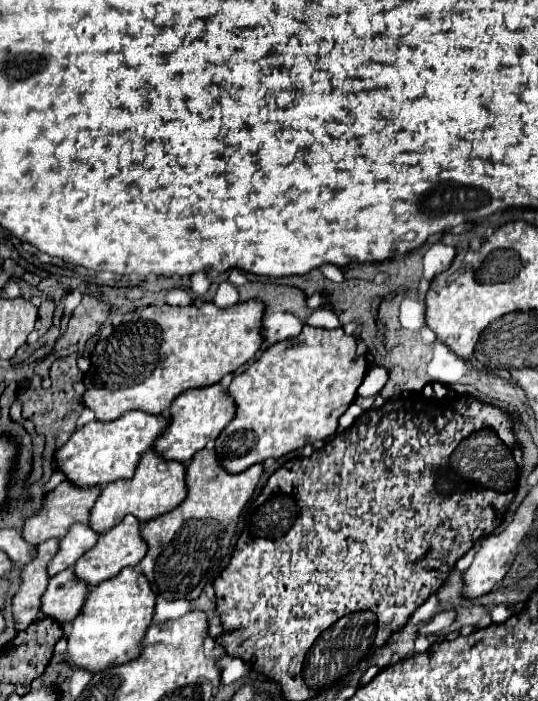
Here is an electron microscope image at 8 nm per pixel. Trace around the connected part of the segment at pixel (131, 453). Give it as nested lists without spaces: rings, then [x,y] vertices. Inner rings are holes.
[[[126,412],[116,422],[100,422],[94,420],[82,428],[78,428],[70,440],[56,450],[56,462],[58,468],[68,476],[70,482],[76,486],[94,486],[94,484],[110,484],[114,480],[132,478],[136,464],[140,456],[154,446],[158,436],[164,432],[164,428],[170,426],[170,418],[158,414],[146,414],[146,412]]]

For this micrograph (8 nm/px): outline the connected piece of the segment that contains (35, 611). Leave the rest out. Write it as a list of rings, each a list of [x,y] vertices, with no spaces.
[[[58,538],[46,540],[38,546],[38,556],[24,566],[22,570],[22,586],[18,594],[12,600],[12,614],[18,622],[18,628],[28,628],[32,620],[40,614],[40,596],[44,594],[44,588],[48,586],[48,560],[56,554],[56,548],[60,546]]]

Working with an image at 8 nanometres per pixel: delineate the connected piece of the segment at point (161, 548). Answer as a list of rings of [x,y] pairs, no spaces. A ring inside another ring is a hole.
[[[204,448],[192,458],[186,472],[188,498],[172,512],[158,516],[156,520],[148,520],[142,526],[142,538],[148,542],[148,554],[140,562],[140,570],[158,596],[170,600],[196,600],[204,586],[220,576],[238,542],[238,516],[252,498],[260,476],[262,464],[254,464],[240,474],[230,474],[222,468],[214,448]]]

